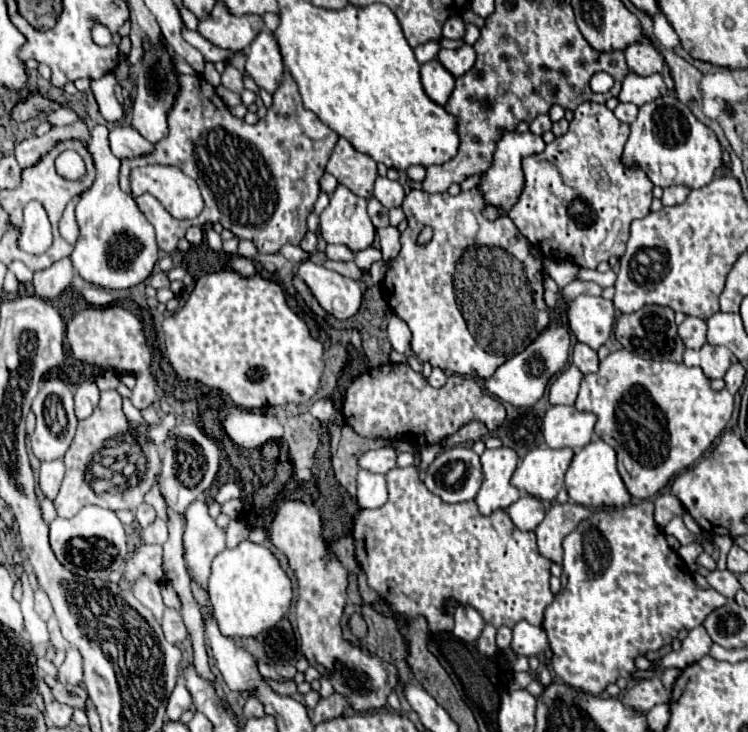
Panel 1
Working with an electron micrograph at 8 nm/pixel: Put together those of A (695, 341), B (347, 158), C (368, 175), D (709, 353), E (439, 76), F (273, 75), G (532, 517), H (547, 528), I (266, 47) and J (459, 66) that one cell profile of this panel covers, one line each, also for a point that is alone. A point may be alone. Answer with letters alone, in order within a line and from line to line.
A
B C
D
E
F I
G
H
J

